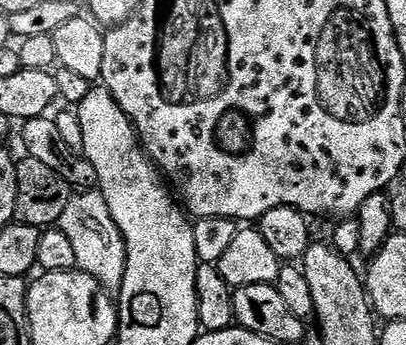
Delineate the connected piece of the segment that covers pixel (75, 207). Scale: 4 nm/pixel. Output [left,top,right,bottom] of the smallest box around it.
[57,191,126,291]

